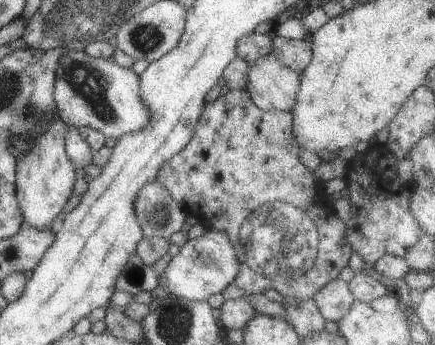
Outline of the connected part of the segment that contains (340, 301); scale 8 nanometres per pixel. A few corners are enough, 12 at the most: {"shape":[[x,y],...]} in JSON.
{"shape":[[338,277],[313,298],[327,322],[338,322],[355,301]]}

